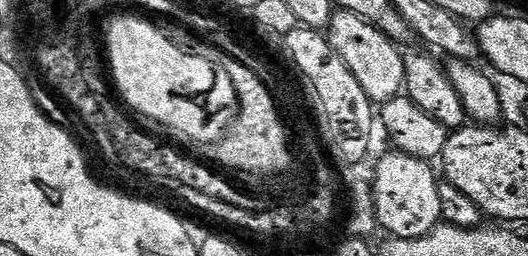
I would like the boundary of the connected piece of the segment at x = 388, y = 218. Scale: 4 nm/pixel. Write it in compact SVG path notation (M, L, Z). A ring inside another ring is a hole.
M391 150L388 156L380 158L379 165L375 168L375 178L373 177L376 218L378 227L387 231L388 237L416 240L439 227L443 220L440 181L436 169L434 172L431 167L428 161L407 156L398 150Z

